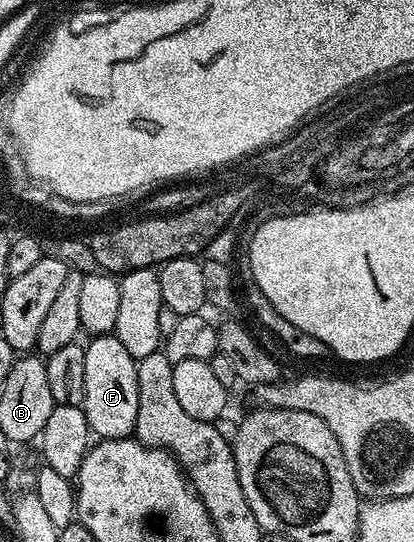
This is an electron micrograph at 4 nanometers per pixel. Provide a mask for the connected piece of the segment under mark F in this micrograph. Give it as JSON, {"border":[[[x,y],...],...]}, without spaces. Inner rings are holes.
{"border":[[[115,333],[97,335],[87,340],[86,393],[83,408],[88,430],[100,439],[127,439],[136,430],[138,421],[138,369],[137,360],[126,353],[122,341]]]}

